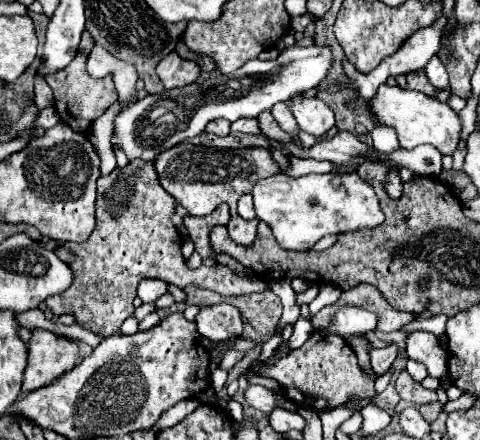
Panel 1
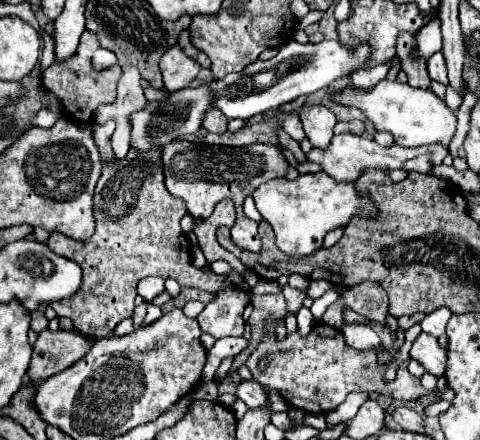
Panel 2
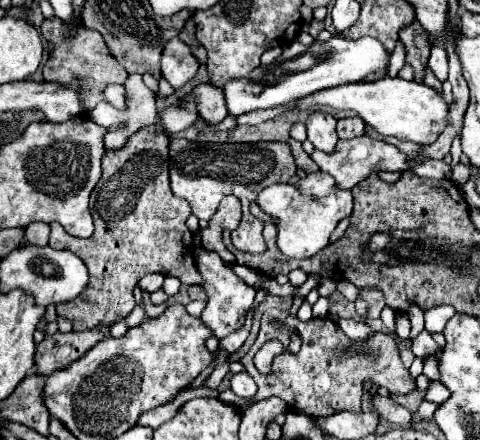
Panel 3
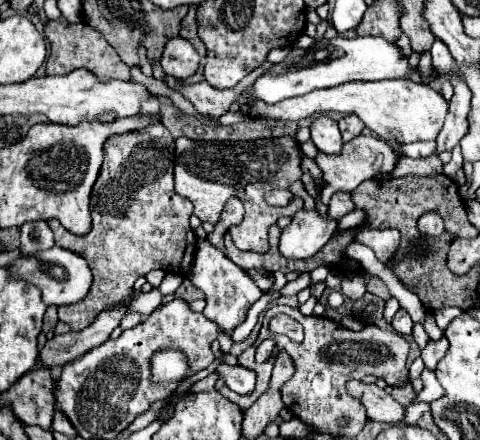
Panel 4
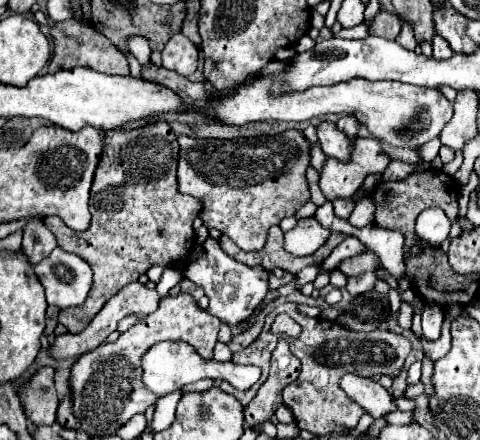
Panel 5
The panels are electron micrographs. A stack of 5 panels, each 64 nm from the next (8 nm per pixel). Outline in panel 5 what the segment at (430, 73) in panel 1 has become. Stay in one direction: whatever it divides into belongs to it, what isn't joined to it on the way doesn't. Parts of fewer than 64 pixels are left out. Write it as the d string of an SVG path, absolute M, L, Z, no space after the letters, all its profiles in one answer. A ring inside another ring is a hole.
M434 36L432 48L434 48L434 58L436 58L436 60L444 60L444 58L450 58L450 56L452 56L450 44L448 44L444 38L440 38L440 36Z

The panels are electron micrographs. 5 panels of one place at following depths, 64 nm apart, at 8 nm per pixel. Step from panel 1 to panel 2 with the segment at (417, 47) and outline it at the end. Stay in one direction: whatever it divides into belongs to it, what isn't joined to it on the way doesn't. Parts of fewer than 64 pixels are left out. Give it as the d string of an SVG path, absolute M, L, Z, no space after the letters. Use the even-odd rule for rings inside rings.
M434 18L430 20L418 34L416 34L416 42L414 42L414 50L412 56L414 58L422 58L428 60L432 54L442 50L442 34L440 34L440 20ZM392 60L382 62L378 66L374 66L374 68L364 70L364 72L352 72L350 80L352 80L352 84L356 88L364 88L364 92L368 92L368 88L374 88L380 80L386 78L386 74L388 74L390 68L392 68Z

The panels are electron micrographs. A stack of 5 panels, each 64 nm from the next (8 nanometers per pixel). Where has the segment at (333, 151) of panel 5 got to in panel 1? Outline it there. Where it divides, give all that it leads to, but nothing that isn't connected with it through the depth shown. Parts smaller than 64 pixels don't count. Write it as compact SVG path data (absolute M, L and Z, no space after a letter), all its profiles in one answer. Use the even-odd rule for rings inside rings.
M300 94L288 102L298 126L314 134L316 138L320 138L334 126L334 112L322 100L306 98L304 94Z

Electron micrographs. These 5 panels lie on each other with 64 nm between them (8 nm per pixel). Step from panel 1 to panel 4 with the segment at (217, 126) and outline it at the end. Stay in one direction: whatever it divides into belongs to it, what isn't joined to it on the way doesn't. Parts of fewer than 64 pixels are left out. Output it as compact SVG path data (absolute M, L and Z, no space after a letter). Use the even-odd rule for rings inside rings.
M265 61L264 64L250 72L234 88L230 89L216 90L208 82L200 82L200 84L190 84L188 86L188 84L178 84L174 78L166 78L166 84L172 90L178 90L180 94L184 94L194 104L194 108L200 114L212 116L212 118L220 118L220 116L224 116L230 110L232 102L244 90L250 90L255 80L273 65L273 63Z

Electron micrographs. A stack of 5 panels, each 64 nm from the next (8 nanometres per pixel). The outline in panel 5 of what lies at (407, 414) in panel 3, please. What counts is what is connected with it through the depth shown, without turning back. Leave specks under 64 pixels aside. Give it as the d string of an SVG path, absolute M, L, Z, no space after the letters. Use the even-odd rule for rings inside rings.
M346 374L340 380L342 390L354 400L358 402L374 420L384 418L386 414L396 410L396 404L392 400L392 396L388 394L386 388L382 388L376 380L372 378L362 378L356 374Z

